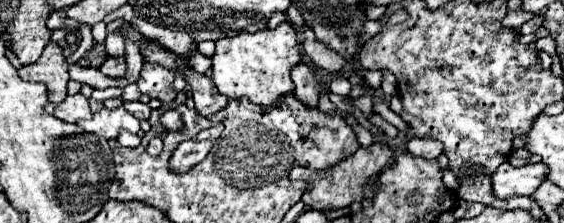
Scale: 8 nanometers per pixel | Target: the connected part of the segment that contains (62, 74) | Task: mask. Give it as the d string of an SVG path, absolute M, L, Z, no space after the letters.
M50 41L42 53L42 57L34 65L26 65L18 69L18 75L24 81L38 81L48 87L48 99L52 103L60 103L66 99L66 85L68 85L68 63L62 55L58 43Z

